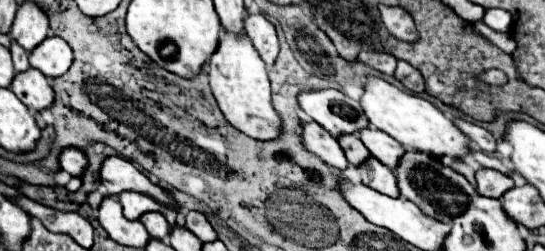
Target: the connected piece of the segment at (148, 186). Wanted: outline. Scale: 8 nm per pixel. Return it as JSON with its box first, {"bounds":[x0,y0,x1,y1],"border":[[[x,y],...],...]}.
{"bounds":[100,156,176,206],"border":[[[122,156],[104,158],[104,162],[100,166],[100,184],[110,194],[120,194],[122,190],[136,190],[136,192],[144,192],[164,204],[176,206],[174,200],[170,200],[162,192],[160,186],[152,184],[144,172],[140,172],[130,160],[126,160]]]}

